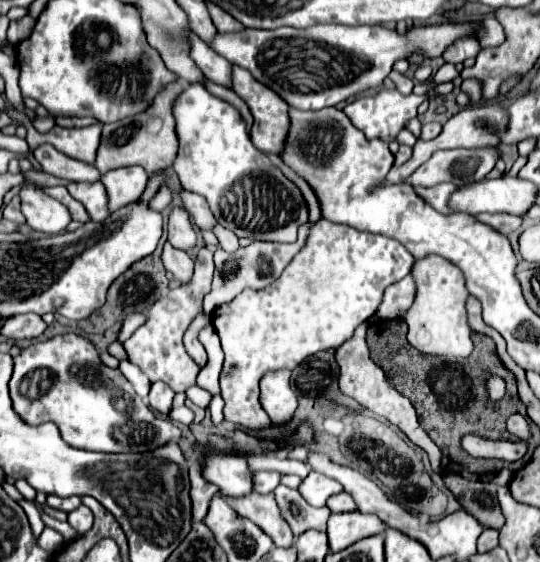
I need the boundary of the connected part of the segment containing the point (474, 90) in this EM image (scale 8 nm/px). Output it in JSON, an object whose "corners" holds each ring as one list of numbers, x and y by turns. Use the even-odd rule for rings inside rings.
{"corners":[[463,80,463,84,461,84,461,90,469,96,469,104,477,104,479,102,479,98,481,98,481,86,479,86,479,82,477,80]]}

